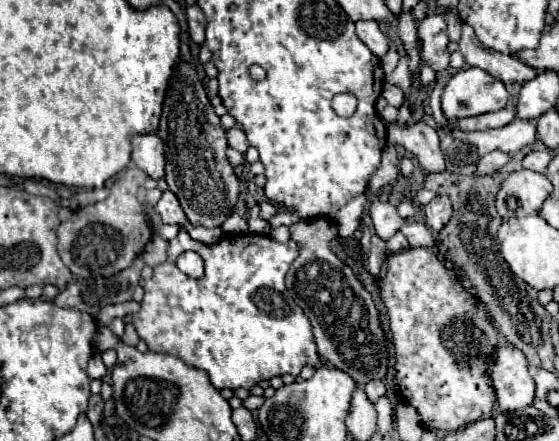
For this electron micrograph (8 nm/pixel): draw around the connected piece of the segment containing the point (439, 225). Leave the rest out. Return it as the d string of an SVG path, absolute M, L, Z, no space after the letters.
M436 196L430 204L424 206L424 214L426 214L426 222L434 232L440 232L446 222L450 220L452 214L452 204L448 200L448 196Z

